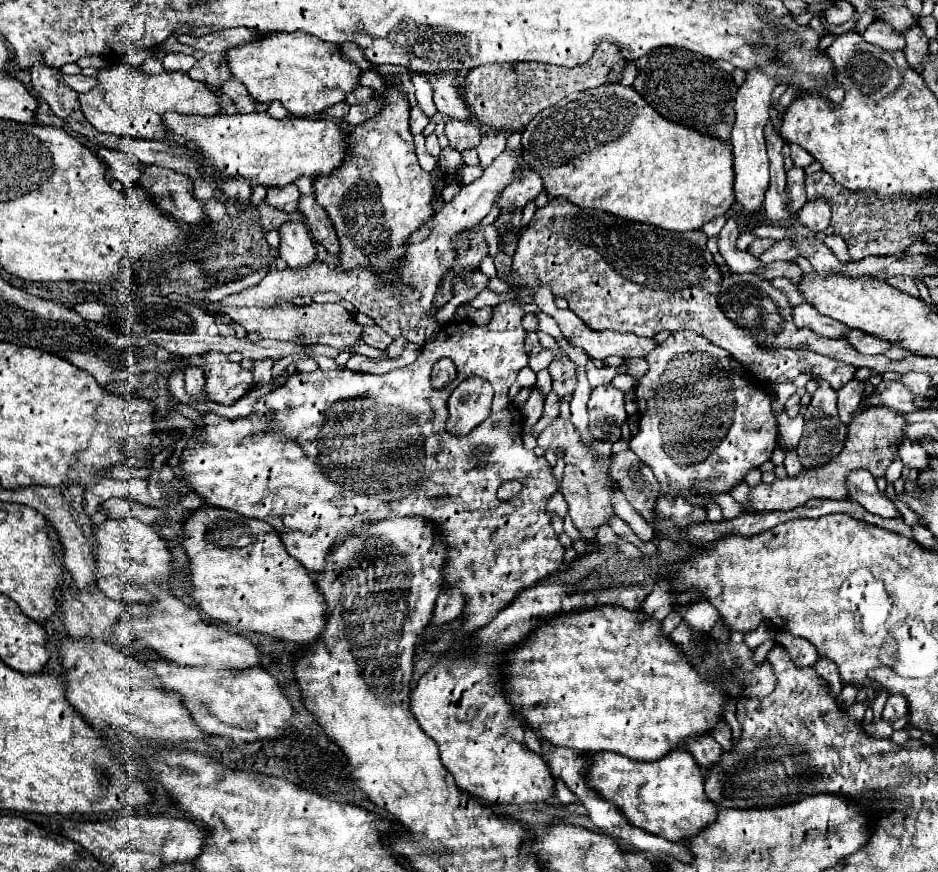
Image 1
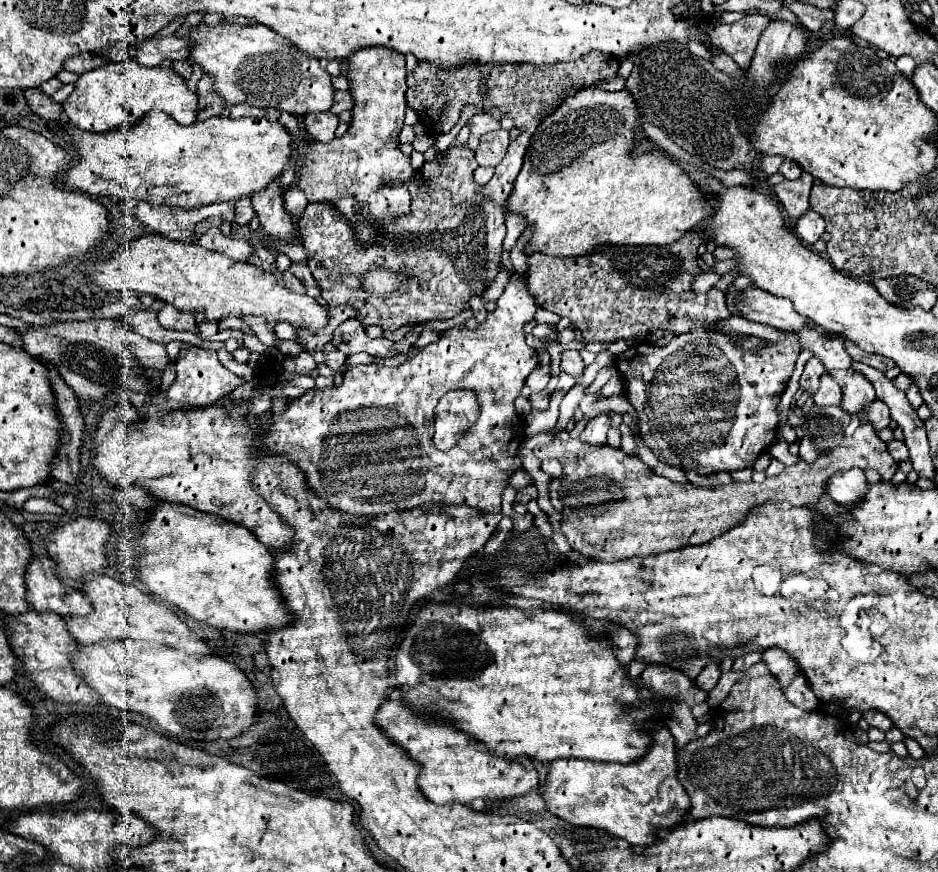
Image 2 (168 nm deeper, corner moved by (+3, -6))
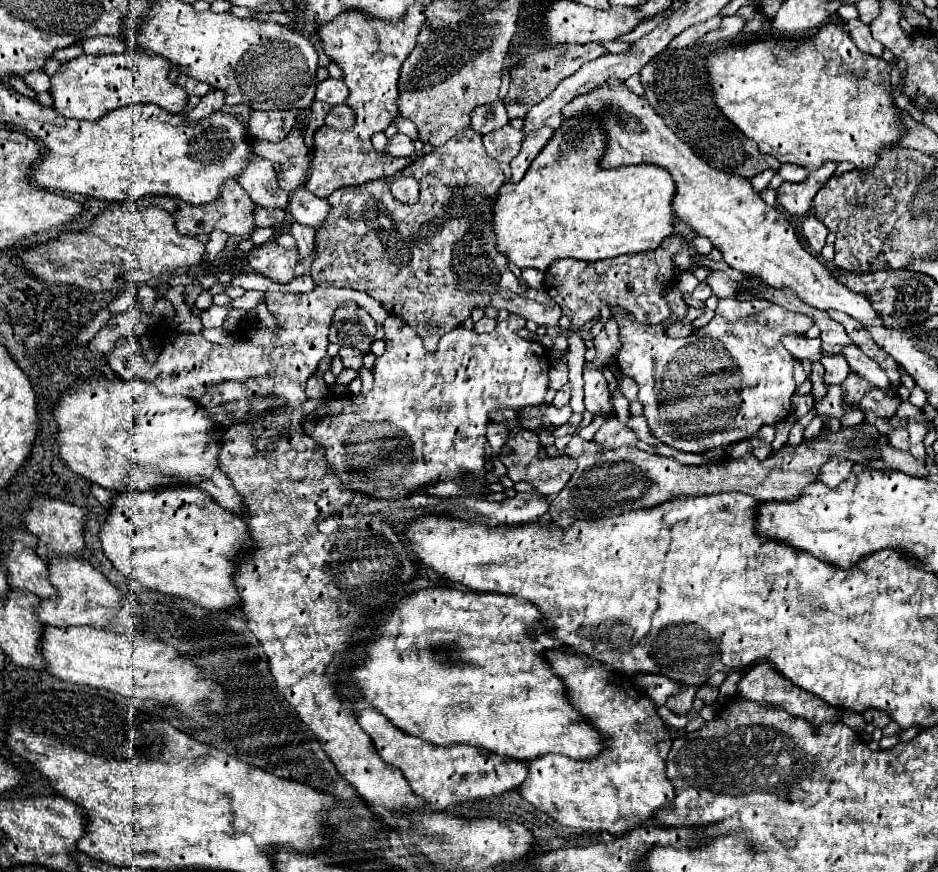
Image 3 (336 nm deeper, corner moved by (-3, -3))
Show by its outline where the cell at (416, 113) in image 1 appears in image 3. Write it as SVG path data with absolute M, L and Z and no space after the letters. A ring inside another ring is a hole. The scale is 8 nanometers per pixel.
M397 132L389 144L387 144L387 152L393 156L413 156L415 154L415 146L413 140L401 132Z

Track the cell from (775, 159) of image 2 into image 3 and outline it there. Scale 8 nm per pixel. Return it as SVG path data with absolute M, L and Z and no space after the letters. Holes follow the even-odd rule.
M763 170L761 174L757 174L755 178L751 178L751 184L753 184L753 188L757 190L757 192L761 192L763 188L767 188L767 184L771 182L771 178L777 174L777 170Z

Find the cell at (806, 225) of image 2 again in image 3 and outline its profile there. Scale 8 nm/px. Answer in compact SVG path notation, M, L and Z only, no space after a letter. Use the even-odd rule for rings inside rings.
M811 214L809 218L803 220L803 234L805 234L811 250L813 250L815 254L819 254L821 248L825 246L825 238L827 238L829 230L827 230L827 226L825 226L821 220L817 220L817 218Z

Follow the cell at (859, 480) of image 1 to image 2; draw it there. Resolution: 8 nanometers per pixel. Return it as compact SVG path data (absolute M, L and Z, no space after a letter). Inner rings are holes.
M847 469L845 473L835 473L827 481L827 493L845 507L857 505L865 489L867 481L861 469Z

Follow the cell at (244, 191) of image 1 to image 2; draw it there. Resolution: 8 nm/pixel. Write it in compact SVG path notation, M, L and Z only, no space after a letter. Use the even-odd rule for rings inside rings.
M241 197L237 201L237 209L235 209L235 223L249 225L253 217L255 217L255 213L253 213L253 205L251 205L249 197Z

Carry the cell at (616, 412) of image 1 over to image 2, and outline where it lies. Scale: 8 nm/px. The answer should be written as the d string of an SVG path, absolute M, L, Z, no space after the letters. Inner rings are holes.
M603 413L603 415L597 415L587 421L587 427L583 429L579 439L589 445L605 445L607 443L605 435L609 429L611 429L611 419L607 413Z

